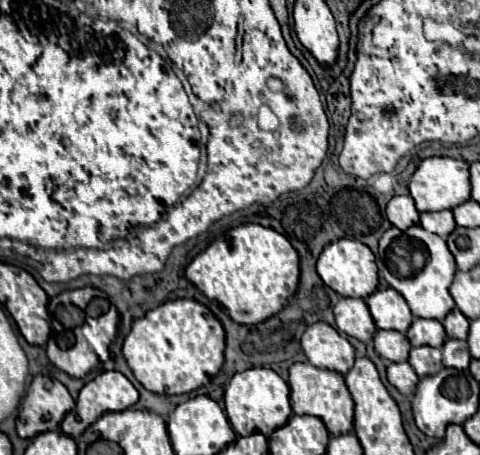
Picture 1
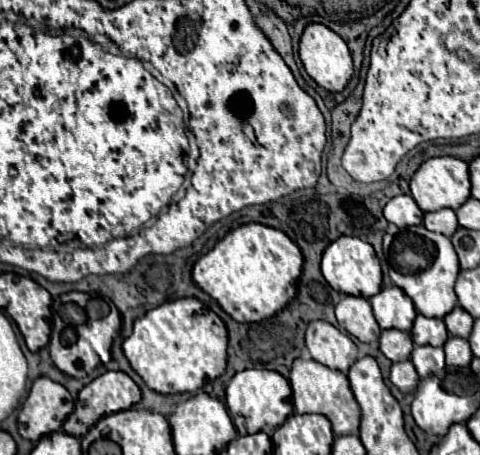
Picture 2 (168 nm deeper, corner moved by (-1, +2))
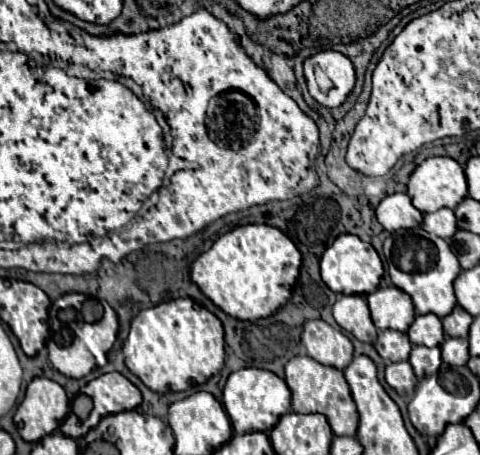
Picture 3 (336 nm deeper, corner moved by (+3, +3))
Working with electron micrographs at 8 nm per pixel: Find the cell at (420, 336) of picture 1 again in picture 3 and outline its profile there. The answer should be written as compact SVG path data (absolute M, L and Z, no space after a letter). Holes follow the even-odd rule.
M416 315L414 323L408 329L408 337L414 345L426 345L426 347L438 347L446 339L442 323L436 315Z

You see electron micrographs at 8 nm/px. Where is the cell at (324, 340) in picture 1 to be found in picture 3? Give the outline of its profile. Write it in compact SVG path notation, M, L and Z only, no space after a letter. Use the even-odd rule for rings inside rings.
M322 319L306 321L302 329L302 343L312 359L322 365L344 369L354 359L352 341Z

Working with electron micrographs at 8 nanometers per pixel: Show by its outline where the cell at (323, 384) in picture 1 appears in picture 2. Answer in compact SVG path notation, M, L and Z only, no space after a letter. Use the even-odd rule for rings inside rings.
M296 358L290 368L290 386L292 386L292 402L296 414L322 414L330 420L334 436L342 434L358 434L360 426L360 406L350 390L348 376L340 370L332 370L322 366L316 360Z

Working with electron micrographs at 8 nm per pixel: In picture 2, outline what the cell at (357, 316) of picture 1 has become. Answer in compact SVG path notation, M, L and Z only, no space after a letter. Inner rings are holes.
M344 296L336 306L336 320L360 342L374 342L380 338L380 328L372 314L372 306L362 296Z

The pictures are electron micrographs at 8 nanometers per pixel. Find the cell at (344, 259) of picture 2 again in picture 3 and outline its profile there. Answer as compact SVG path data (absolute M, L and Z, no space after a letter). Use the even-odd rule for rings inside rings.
M344 233L340 237L336 237L336 241L324 251L322 259L320 259L320 273L322 273L322 281L336 293L344 293L344 295L370 295L372 291L378 289L380 281L382 281L382 261L376 253L376 249L362 241L356 235Z

